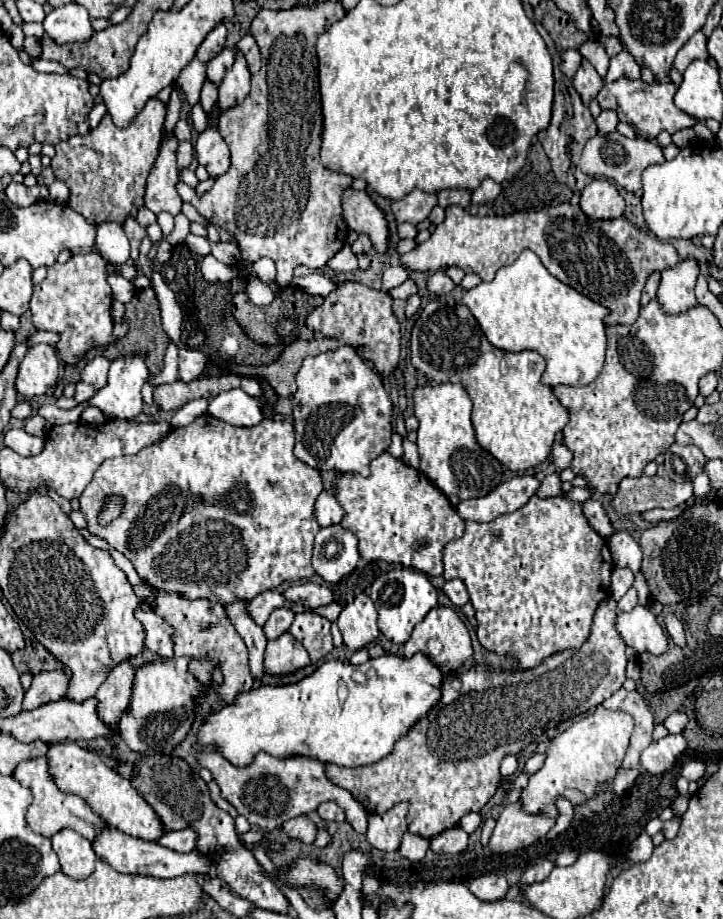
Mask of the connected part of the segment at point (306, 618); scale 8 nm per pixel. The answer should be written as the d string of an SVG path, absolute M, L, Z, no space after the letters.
M297 614L289 632L305 646L311 662L317 662L333 650L329 626L331 622L319 614Z

